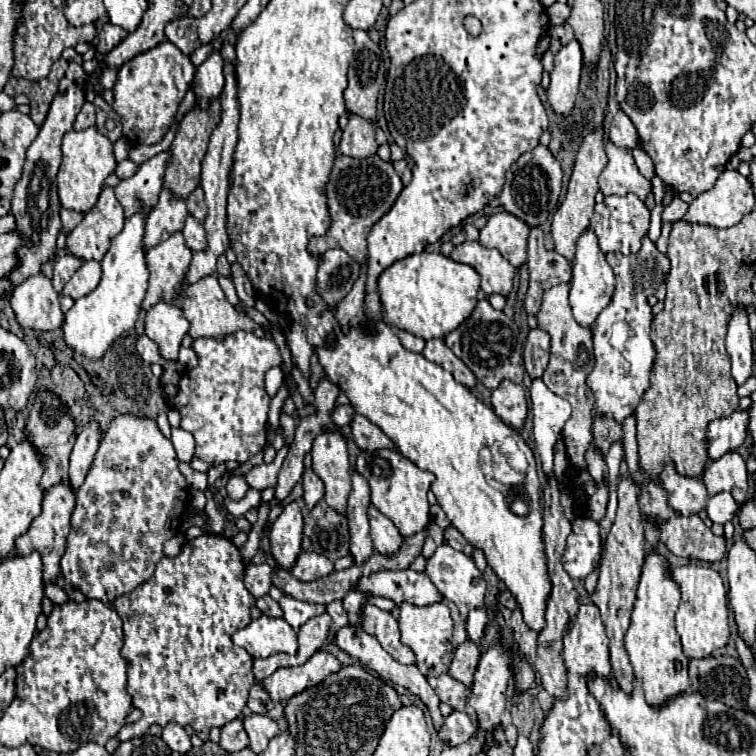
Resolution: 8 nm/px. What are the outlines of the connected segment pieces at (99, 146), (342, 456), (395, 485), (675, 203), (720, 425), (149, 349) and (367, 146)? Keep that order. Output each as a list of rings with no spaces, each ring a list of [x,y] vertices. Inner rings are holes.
[[[89,127],[85,131],[67,131],[61,149],[63,149],[63,163],[57,175],[61,207],[69,211],[87,213],[97,203],[105,179],[109,177],[109,173],[113,173],[117,165],[113,157],[113,143],[105,135],[101,135],[95,127]]]
[[[323,429],[321,435],[313,439],[311,447],[313,473],[325,485],[325,501],[329,507],[345,513],[345,501],[349,495],[349,477],[347,477],[347,449],[343,435]]]
[[[393,449],[361,451],[355,469],[371,483],[371,505],[377,511],[383,511],[383,515],[397,525],[403,537],[409,537],[409,533],[417,533],[417,529],[425,529],[425,525],[429,525],[427,491],[433,483],[433,473],[419,469]]]
[[[675,195],[675,197],[671,199],[671,203],[669,203],[669,205],[665,207],[665,211],[663,211],[663,221],[671,221],[671,223],[675,223],[675,221],[683,219],[687,207],[689,207],[689,205],[687,205],[685,201],[681,201],[679,195]]]
[[[749,409],[735,411],[729,417],[711,421],[707,429],[709,459],[717,459],[721,457],[721,453],[727,453],[729,449],[737,449],[739,445],[743,445],[747,427],[749,427]]]
[[[143,333],[137,337],[137,353],[143,357],[143,361],[151,361],[151,363],[161,363],[165,367],[165,363],[161,361],[161,355],[157,353],[157,345],[153,345],[153,341]]]
[[[349,115],[349,123],[343,129],[339,151],[349,157],[371,157],[377,153],[377,141],[375,141],[375,129],[377,121],[363,119],[359,115]]]

